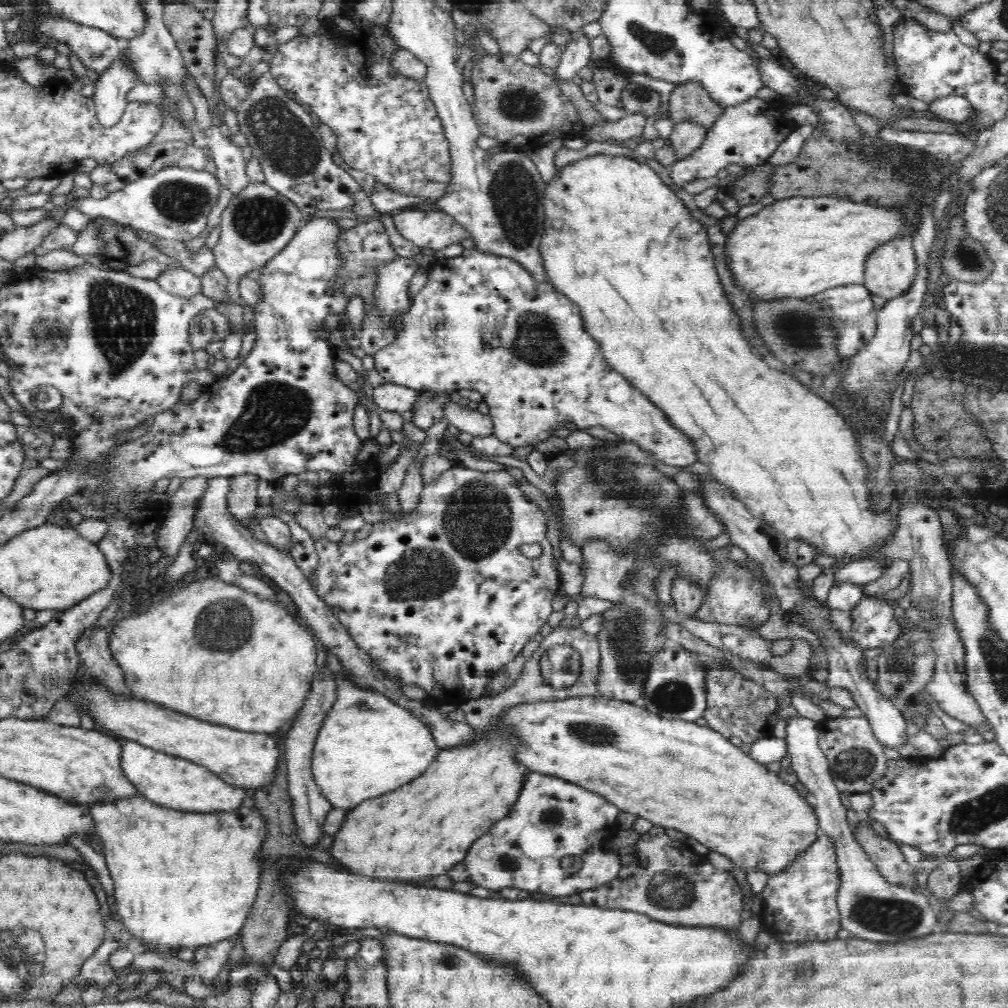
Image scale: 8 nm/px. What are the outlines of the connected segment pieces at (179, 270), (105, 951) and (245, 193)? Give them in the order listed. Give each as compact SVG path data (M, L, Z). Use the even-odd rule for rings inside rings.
M182 267L169 268L161 272L155 279L166 292L182 298L202 293L201 278Z
M104 940L102 944L96 948L96 952L93 952L88 960L84 960L81 976L88 981L93 981L93 984L102 989L117 982L117 972L111 968L108 962L110 954L118 950L118 948L131 948L132 950L137 950L132 943L130 947L126 947L124 943L119 942L118 940Z
M249 182L237 195L233 195L228 206L221 212L219 240L214 246L215 265L226 276L228 284L225 294L234 304L243 306L245 334L249 332L253 317L251 307L244 302L238 291L240 278L251 270L261 269L290 242L298 230L303 212L288 197L264 183Z

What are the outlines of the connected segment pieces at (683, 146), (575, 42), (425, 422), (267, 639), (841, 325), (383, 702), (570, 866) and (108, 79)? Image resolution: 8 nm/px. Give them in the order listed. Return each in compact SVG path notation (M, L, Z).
M683 120L673 126L668 144L676 150L678 160L686 159L692 156L692 152L698 150L706 135L704 125Z
M578 31L572 33L572 40L566 43L554 72L562 80L572 80L582 68L591 66L592 62L590 38Z
M419 390L419 396L411 408L414 412L412 423L423 431L428 431L431 426L444 420L444 404L448 404L449 401L449 396Z
M208 578L208 580L202 580L202 582L194 582L194 584L190 582L184 588L178 588L174 591L176 591L174 596L164 598L162 602L154 604L148 612L134 614L130 618L120 620L118 626L112 632L110 650L124 673L126 684L131 693L140 697L140 700L150 700L154 704L165 706L174 712L184 713L186 716L196 717L198 720L208 721L212 724L228 726L237 731L269 734L275 732L278 728L282 730L286 721L295 718L298 710L304 706L304 701L311 692L312 683L315 682L316 671L320 670L320 664L316 662L320 652L316 651L316 642L314 642L314 634L311 630L301 623L297 615L285 603L264 600L263 597L256 596L254 592L248 592L247 589L240 588L239 585L226 584L226 581L220 582L220 580Z
M864 284L840 285L813 295L816 301L823 304L823 308L831 312L831 320L834 320L835 331L840 338L838 342L840 358L854 357L876 332L878 311L874 309L870 295L871 292Z
M330 650L327 652L325 666L334 673L334 681L338 685L336 702L324 716L324 722L318 730L310 763L312 763L312 776L315 783L326 800L336 808L353 809L368 798L376 798L386 792L392 792L402 784L414 780L416 776L424 774L424 770L432 764L432 760L440 750L428 725L412 711L402 708L386 695L360 688L352 681L348 681L344 676L340 659L336 658Z
M528 772L523 790L509 813L498 820L483 836L480 836L464 858L470 880L476 886L490 890L520 888L530 892L542 892L550 896L580 895L582 890L598 888L606 882L615 882L622 868L620 855L605 848L608 840L617 835L620 809L599 793L590 792L572 781L566 782L558 776Z
M120 54L107 69L97 75L93 94L96 118L100 121L102 128L112 128L115 124L118 124L125 113L125 108L129 103L126 94L137 85L137 76L132 74L132 67L128 67L128 63L124 63L124 59L120 59Z

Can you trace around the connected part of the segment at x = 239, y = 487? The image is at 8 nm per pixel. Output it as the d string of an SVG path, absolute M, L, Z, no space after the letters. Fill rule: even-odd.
M238 474L231 478L231 490L227 497L227 509L237 521L244 523L247 518L253 518L262 511L257 494L258 479L260 478L257 474Z

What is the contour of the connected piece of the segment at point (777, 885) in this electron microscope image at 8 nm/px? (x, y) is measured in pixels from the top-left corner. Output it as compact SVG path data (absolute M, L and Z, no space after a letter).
M819 834L816 842L800 854L796 864L784 868L782 872L769 876L768 883L761 890L760 897L763 901L762 910L758 917L761 920L761 928L780 941L788 943L811 943L834 940L841 929L839 906L837 905L837 892L840 886L839 854L836 853L836 844L831 837Z

